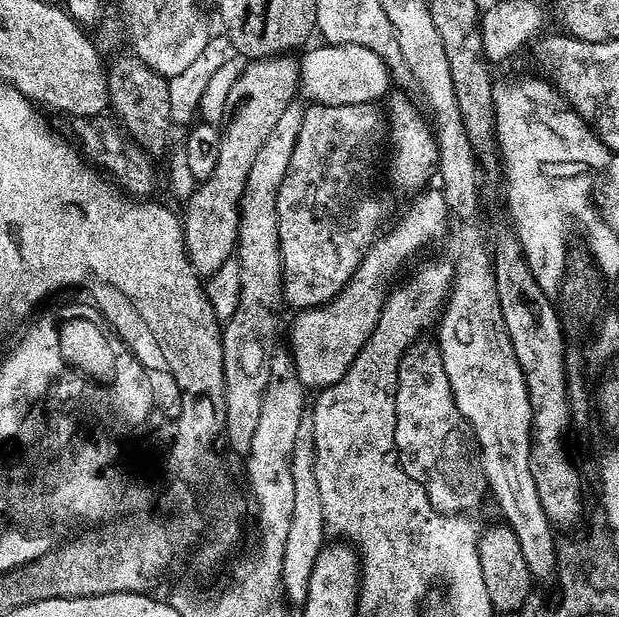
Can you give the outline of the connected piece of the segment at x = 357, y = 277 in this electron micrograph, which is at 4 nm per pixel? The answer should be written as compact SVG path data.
M423 189L413 196L410 208L398 219L398 224L386 235L386 240L376 241L362 256L362 263L337 297L320 307L302 309L297 312L290 327L288 352L294 360L295 373L306 389L330 387L356 361L356 353L368 341L382 312L390 279L382 271L394 271L405 259L410 259L421 247L434 243L448 231L450 210L441 190Z

